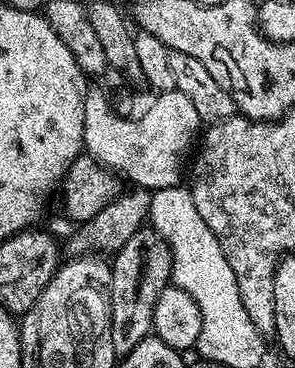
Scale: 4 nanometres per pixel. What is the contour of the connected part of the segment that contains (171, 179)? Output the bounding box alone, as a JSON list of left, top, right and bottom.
[84,89,202,192]

